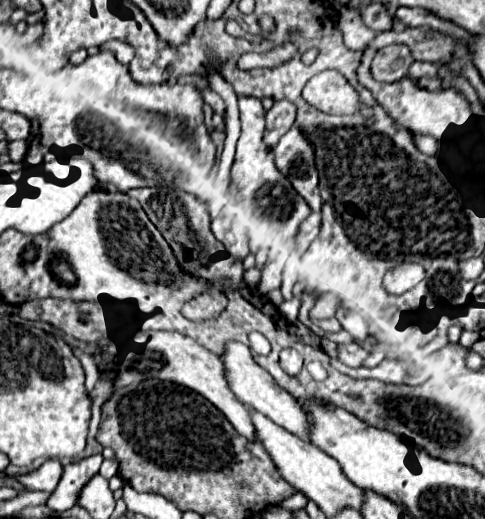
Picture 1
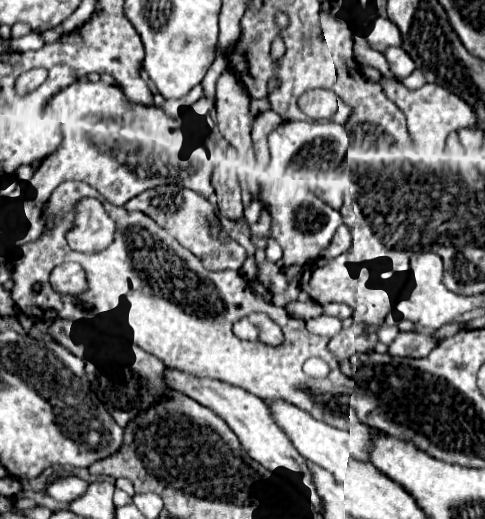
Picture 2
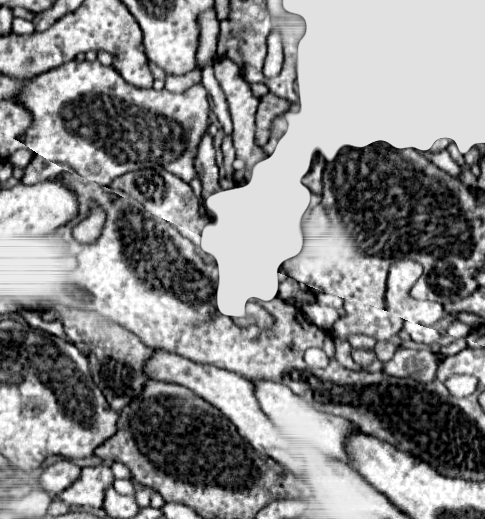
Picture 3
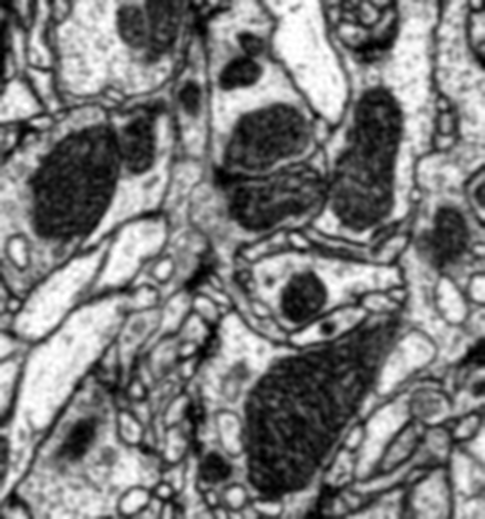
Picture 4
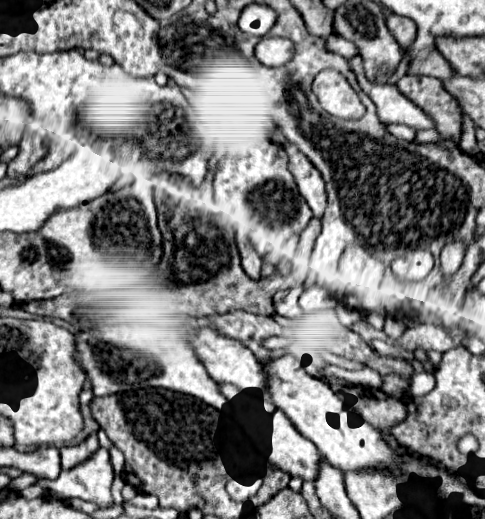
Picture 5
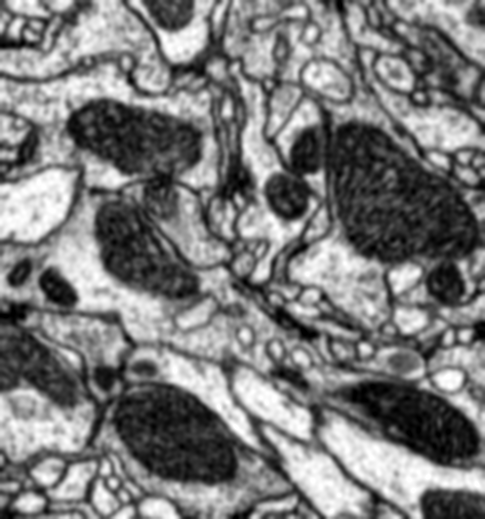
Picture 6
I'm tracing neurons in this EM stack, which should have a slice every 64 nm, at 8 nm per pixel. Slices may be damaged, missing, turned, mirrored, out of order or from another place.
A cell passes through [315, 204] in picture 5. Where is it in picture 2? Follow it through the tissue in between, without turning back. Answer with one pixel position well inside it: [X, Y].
[304, 155]

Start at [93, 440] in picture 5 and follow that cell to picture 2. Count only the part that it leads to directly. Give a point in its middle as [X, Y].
[98, 503]

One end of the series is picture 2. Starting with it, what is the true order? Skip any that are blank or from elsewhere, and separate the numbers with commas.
2, 3, 6, 1, 4, 5

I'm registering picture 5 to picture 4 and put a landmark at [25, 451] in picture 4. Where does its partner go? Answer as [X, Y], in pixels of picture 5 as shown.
[451, 482]

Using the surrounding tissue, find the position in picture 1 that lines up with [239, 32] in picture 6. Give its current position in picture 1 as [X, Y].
[236, 41]

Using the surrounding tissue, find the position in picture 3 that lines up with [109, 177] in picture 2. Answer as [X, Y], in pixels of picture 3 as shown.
[89, 158]

